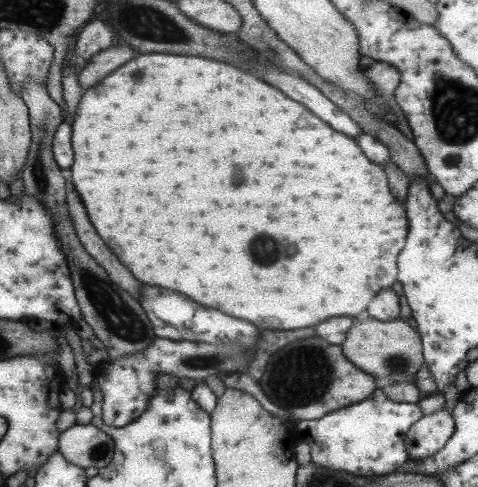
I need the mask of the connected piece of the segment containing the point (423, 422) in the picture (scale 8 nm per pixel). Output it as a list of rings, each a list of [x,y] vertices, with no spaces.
[[[444,408],[424,415],[412,425],[406,446],[411,460],[422,460],[442,450],[455,432],[454,417]]]

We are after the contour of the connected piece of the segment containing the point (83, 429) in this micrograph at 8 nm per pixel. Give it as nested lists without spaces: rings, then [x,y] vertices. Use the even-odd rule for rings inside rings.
[[[92,423],[76,424],[59,434],[59,451],[76,466],[104,468],[114,460],[115,440]]]

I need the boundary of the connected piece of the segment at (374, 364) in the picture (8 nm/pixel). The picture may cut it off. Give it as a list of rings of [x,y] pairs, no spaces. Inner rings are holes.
[[[371,317],[368,320],[355,320],[341,346],[346,358],[356,367],[374,375],[375,379],[388,378],[391,383],[410,382],[410,379],[416,378],[420,367],[426,361],[421,337],[402,318],[389,322],[381,322]]]

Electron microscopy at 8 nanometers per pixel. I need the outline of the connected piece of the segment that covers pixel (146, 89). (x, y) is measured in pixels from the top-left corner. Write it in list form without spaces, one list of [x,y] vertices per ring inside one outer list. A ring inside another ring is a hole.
[[[142,54],[84,92],[72,124],[72,146],[72,182],[76,190],[80,190],[80,198],[84,198],[84,206],[88,206],[88,214],[92,214],[96,230],[100,230],[100,238],[120,254],[120,262],[124,262],[140,282],[178,290],[188,294],[188,298],[196,298],[196,302],[204,302],[204,306],[224,310],[228,316],[248,318],[248,322],[256,322],[259,332],[272,332],[274,322],[276,330],[296,330],[316,326],[332,316],[356,318],[380,290],[390,288],[398,278],[396,256],[408,236],[408,218],[404,206],[388,188],[383,166],[370,162],[356,140],[332,130],[302,104],[234,66],[198,56]]]

